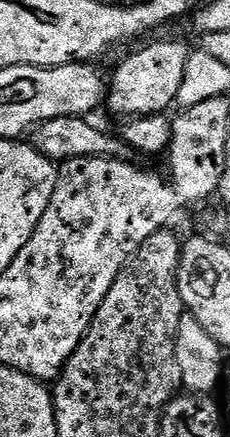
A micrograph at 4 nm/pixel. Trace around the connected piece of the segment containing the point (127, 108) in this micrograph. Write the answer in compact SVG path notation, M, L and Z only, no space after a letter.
M161 39L133 51L107 83L107 107L121 117L160 115L177 102L191 47L177 39Z

